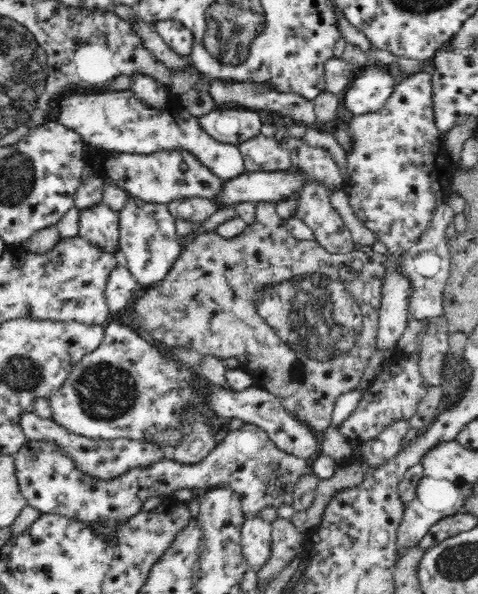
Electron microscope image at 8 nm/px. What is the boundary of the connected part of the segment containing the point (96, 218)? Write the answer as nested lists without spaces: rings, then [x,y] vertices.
[[[104,203],[78,212],[79,235],[108,252],[119,250],[119,213]]]

